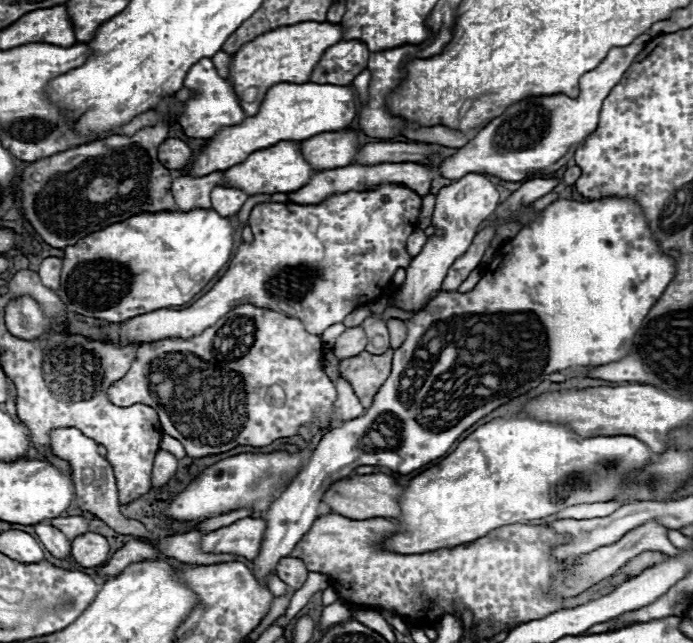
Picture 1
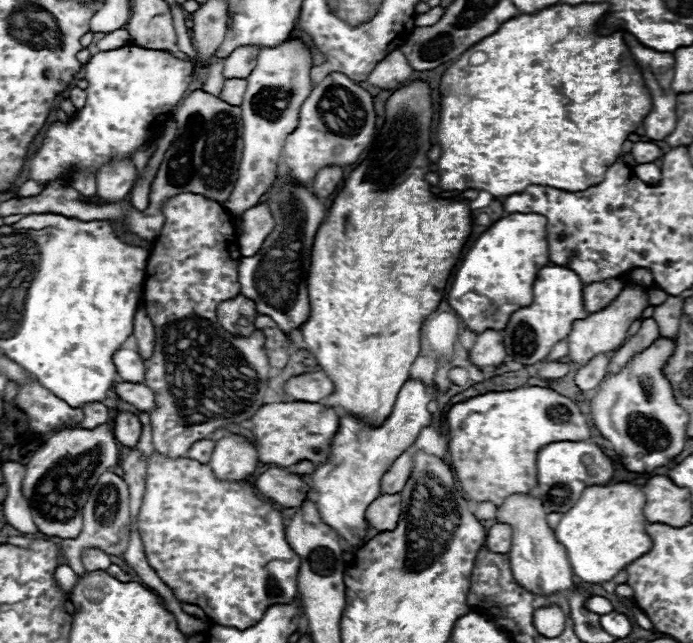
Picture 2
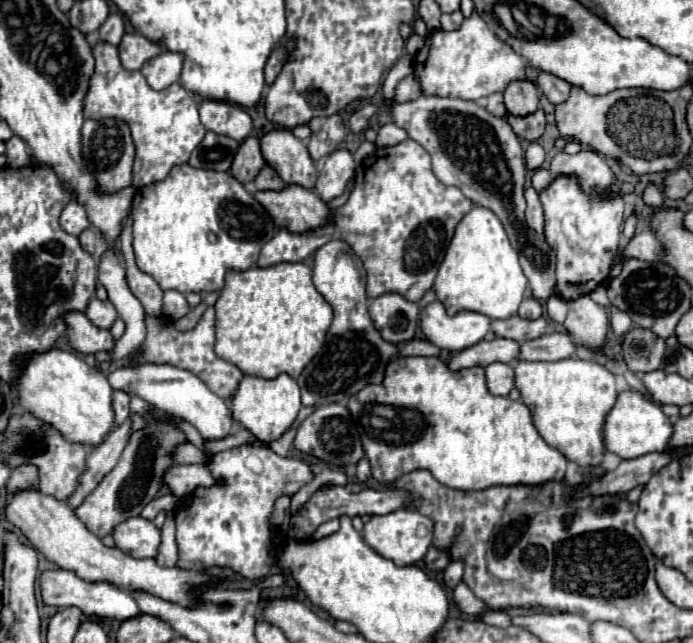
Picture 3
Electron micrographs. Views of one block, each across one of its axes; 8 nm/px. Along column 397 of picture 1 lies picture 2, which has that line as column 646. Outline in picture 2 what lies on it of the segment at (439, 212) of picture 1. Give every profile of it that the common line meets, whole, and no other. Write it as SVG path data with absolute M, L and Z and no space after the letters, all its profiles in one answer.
M628 284L622 290L622 296L618 296L618 300L614 300L614 304L610 304L610 308L604 308L602 312L596 312L594 316L588 316L584 320L576 320L572 324L572 332L568 334L568 358L570 358L570 362L576 366L586 366L594 356L618 350L626 342L630 324L636 318L640 318L642 310L646 306L648 306L646 292L640 286Z

